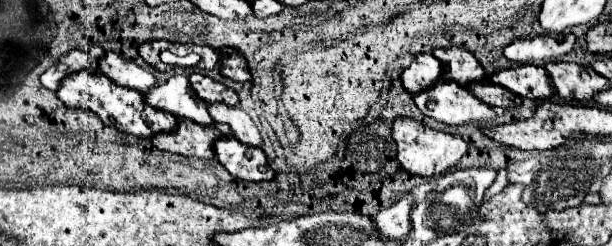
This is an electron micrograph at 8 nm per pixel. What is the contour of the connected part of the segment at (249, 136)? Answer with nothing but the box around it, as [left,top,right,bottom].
[208,103,262,147]

